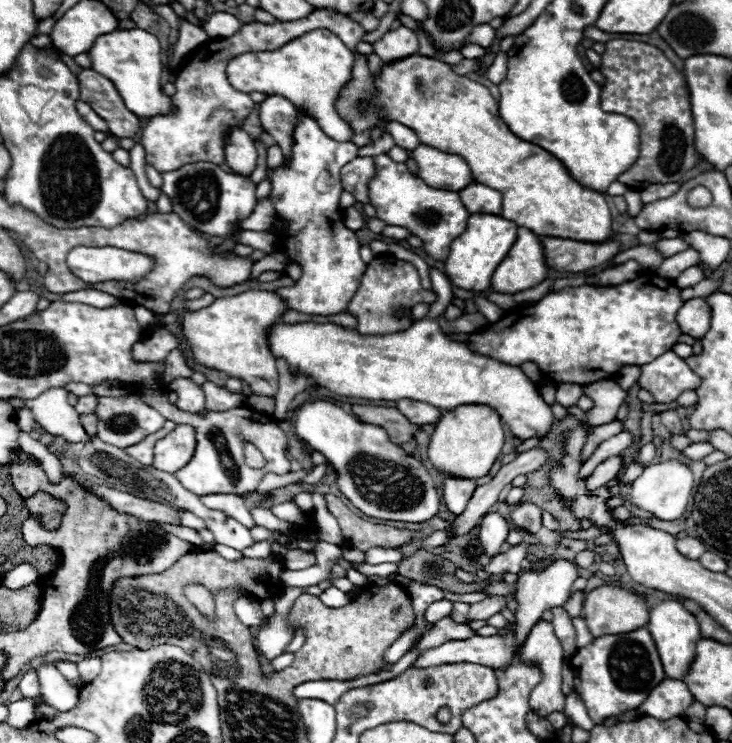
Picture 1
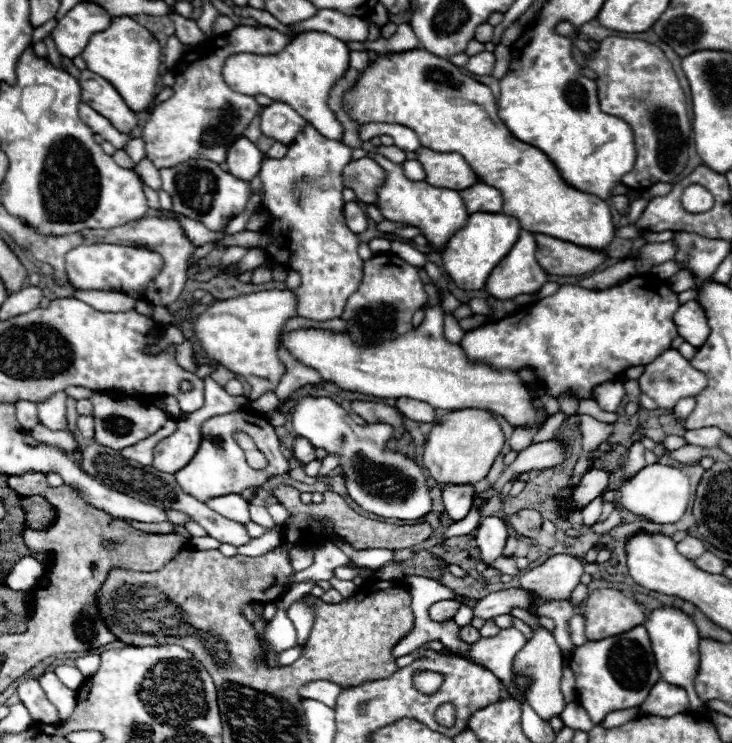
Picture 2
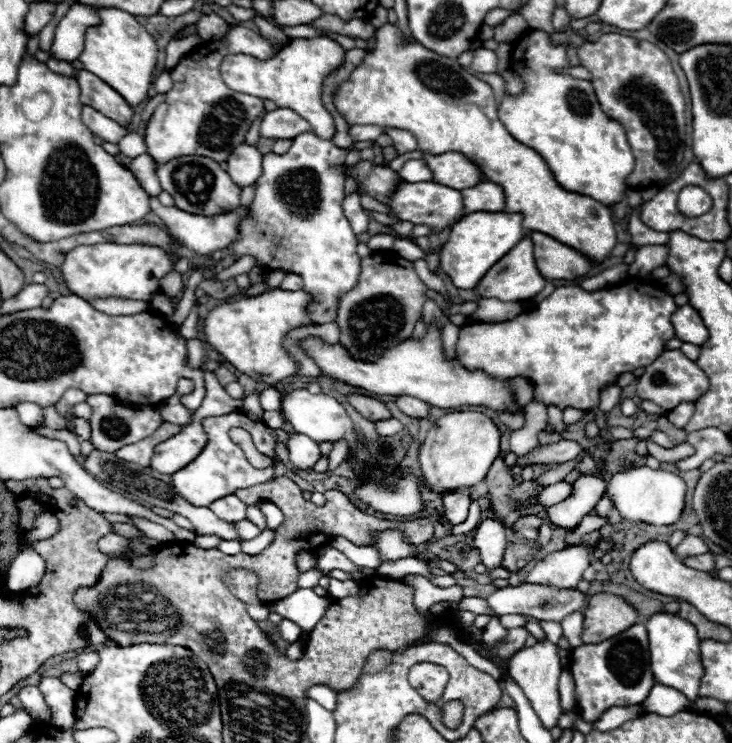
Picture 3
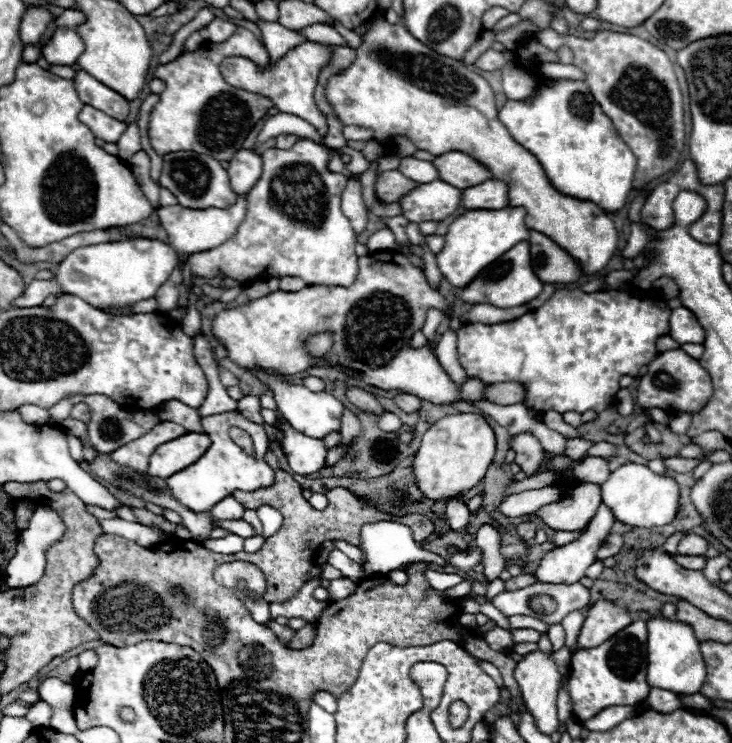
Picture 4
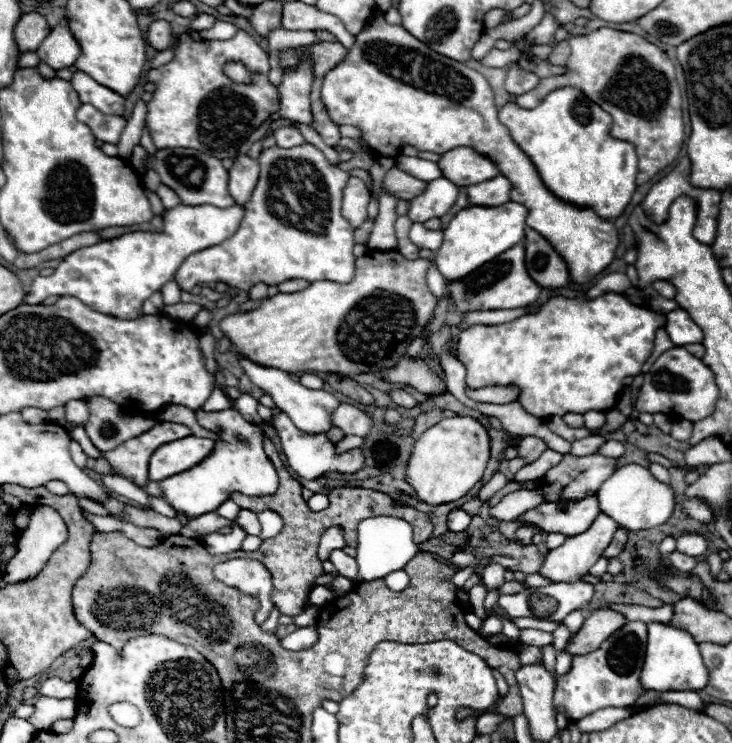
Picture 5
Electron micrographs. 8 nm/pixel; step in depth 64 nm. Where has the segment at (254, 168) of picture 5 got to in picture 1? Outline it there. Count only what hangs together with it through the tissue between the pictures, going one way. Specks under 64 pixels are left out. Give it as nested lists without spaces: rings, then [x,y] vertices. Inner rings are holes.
[[[236,128],[236,130],[232,130],[232,134],[228,134],[224,154],[226,154],[226,164],[236,174],[250,176],[254,172],[258,152],[256,152],[254,140],[242,128]]]

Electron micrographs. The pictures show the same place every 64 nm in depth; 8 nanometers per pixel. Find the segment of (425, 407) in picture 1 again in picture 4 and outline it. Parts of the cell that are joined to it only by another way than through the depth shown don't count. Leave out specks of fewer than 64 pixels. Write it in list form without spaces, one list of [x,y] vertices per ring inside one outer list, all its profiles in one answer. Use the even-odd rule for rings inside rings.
[[[400,392],[400,394],[394,398],[394,402],[398,404],[400,410],[404,410],[404,412],[408,412],[408,414],[420,410],[420,406],[422,406],[422,400],[420,400],[420,398],[416,398],[416,396],[412,396],[412,394],[406,394],[406,392]]]

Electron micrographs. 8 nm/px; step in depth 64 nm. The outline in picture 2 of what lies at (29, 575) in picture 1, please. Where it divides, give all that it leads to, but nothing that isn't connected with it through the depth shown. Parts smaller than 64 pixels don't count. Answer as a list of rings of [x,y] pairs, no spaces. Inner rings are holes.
[[[24,556],[12,566],[10,574],[6,576],[6,586],[16,591],[29,590],[40,582],[42,574],[44,574],[42,562],[38,562],[32,556]]]

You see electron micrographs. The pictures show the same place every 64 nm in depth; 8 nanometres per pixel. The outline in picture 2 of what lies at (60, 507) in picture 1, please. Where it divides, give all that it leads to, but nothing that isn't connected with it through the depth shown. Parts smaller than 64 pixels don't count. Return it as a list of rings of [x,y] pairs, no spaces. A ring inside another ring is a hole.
[[[28,496],[20,500],[20,506],[26,514],[26,526],[40,530],[46,528],[50,524],[54,524],[56,518],[56,510],[52,510],[50,502],[44,502],[44,498],[40,496]]]

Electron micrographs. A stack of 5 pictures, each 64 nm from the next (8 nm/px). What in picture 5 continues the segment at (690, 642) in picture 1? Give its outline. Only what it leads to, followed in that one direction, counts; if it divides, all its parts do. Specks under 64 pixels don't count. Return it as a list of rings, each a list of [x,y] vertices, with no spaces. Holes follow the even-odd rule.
[[[652,622],[648,624],[648,646],[646,646],[646,658],[640,672],[640,684],[646,690],[702,690],[708,684],[708,670],[702,662],[698,644],[694,638],[678,630],[670,624]]]

